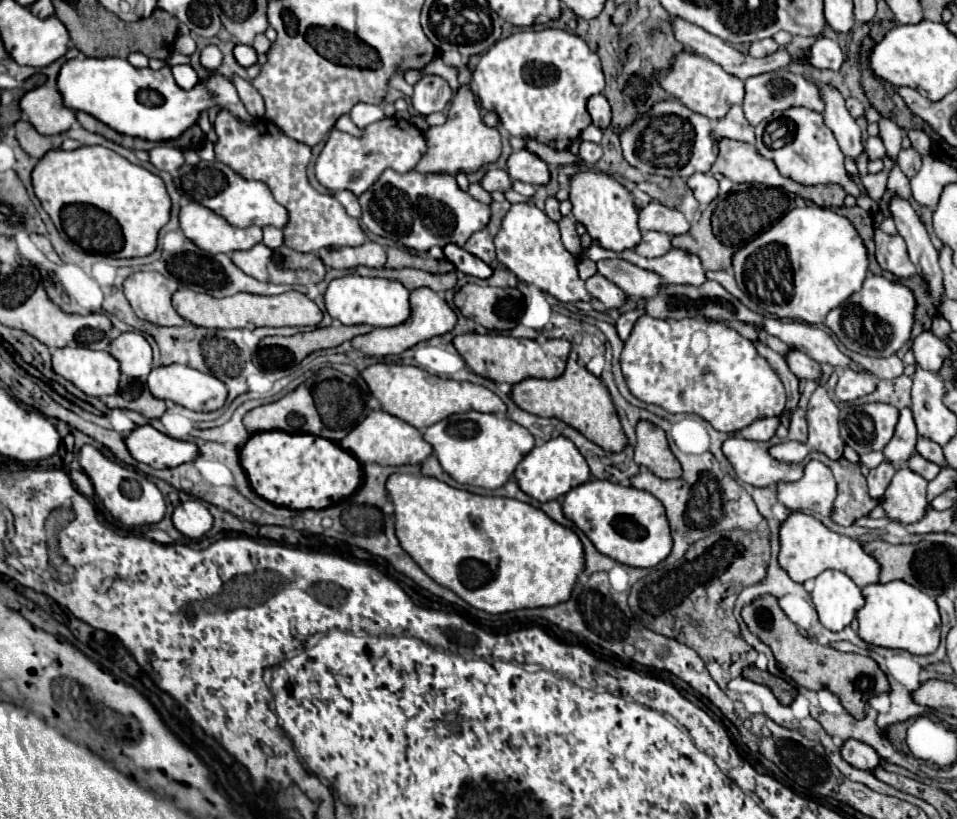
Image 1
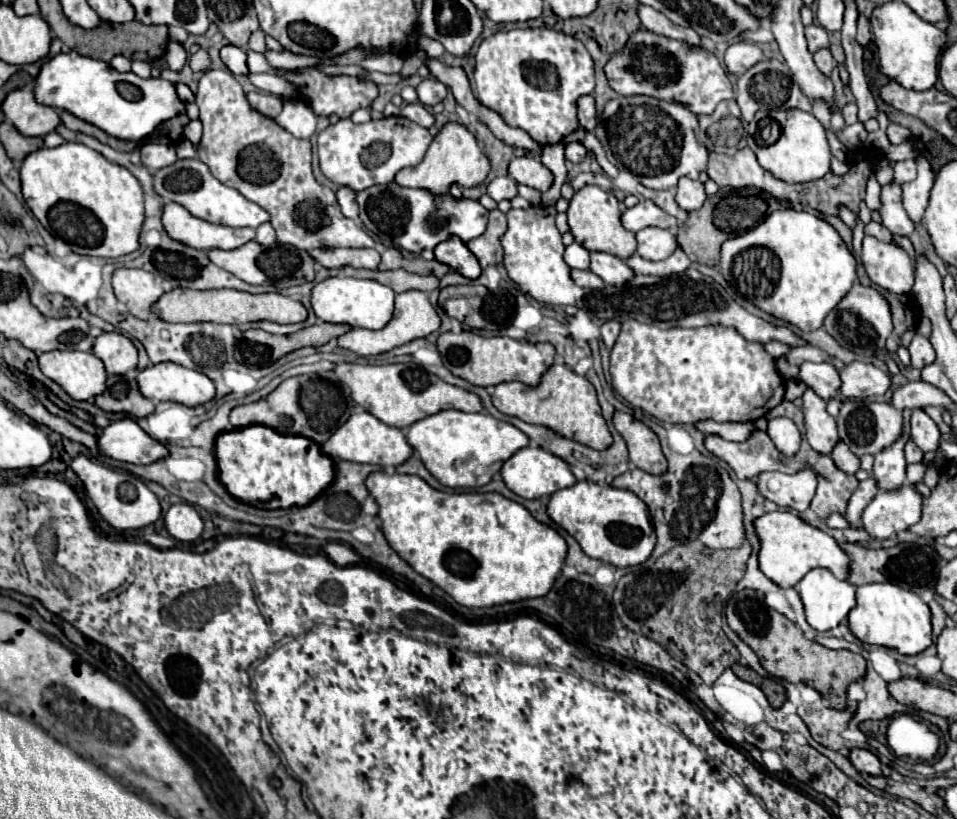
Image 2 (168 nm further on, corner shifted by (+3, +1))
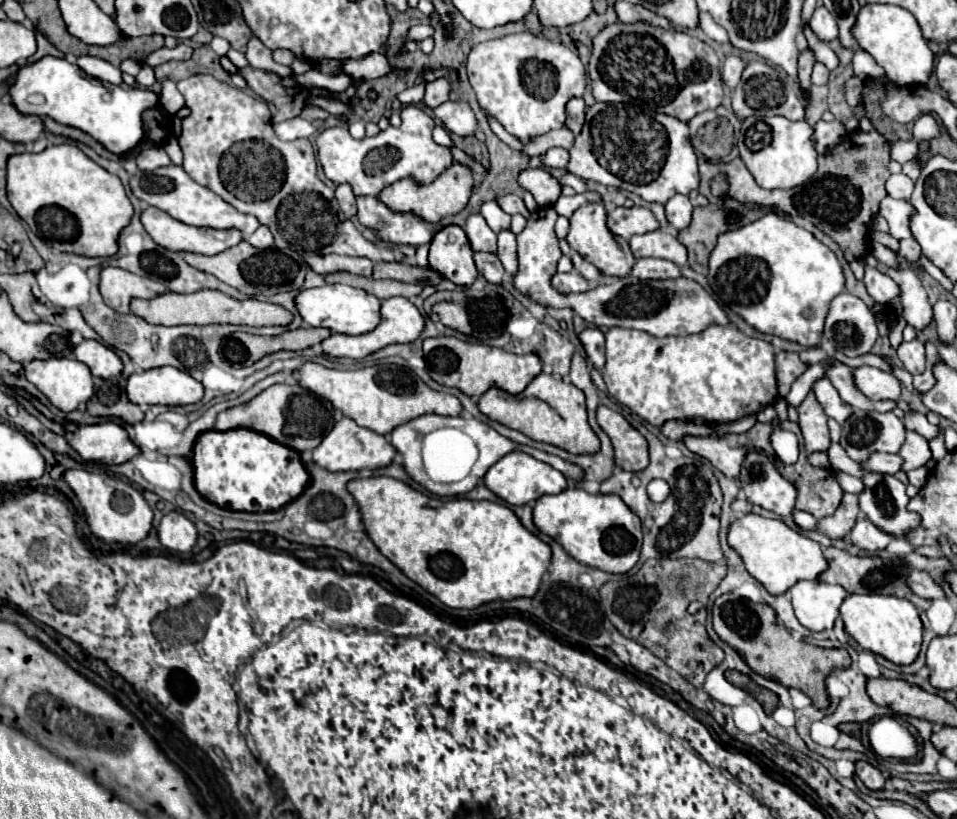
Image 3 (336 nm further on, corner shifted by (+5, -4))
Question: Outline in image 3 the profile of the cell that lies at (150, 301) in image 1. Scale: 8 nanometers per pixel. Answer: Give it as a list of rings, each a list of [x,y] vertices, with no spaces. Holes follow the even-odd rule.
[[[105,267],[99,277],[99,291],[111,309],[117,313],[129,313],[129,301],[133,297],[153,299],[157,295],[163,295],[167,289],[157,279],[157,275],[141,277],[119,267]]]

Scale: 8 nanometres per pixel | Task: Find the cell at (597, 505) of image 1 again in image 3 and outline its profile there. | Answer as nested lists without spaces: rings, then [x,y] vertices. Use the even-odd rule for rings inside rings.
[[[571,487],[557,495],[543,495],[533,505],[533,523],[583,565],[607,573],[627,573],[639,559],[641,521],[617,495],[591,495],[581,487]]]

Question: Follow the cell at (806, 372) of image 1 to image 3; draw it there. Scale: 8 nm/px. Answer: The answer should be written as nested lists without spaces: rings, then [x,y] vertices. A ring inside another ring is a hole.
[[[827,377],[821,379],[821,381],[817,381],[817,383],[813,385],[813,391],[815,391],[817,401],[821,403],[823,411],[827,413],[827,417],[835,419],[835,421],[841,423],[841,425],[851,417],[853,407],[851,407],[851,405],[845,405],[845,403],[841,401],[837,389],[833,389],[833,385],[829,383]]]

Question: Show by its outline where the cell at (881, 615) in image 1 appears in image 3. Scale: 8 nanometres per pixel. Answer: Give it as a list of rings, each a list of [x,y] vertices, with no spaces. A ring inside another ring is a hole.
[[[849,595],[841,605],[841,619],[845,631],[867,651],[885,657],[895,665],[911,665],[917,659],[923,639],[923,625],[919,611],[907,599],[889,595]]]

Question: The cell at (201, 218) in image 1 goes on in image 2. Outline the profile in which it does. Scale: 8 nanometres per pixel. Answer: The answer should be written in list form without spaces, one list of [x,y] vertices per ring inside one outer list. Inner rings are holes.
[[[169,202],[163,208],[163,226],[173,240],[199,250],[235,250],[255,238],[253,228],[229,228],[195,218],[181,204]]]

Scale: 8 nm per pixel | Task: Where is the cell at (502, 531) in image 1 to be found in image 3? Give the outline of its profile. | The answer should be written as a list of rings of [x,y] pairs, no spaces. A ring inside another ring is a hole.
[[[393,477],[353,479],[347,483],[347,491],[357,501],[365,533],[377,549],[411,581],[435,595],[447,607],[475,609],[489,601],[533,597],[549,567],[549,545],[529,533],[515,513],[501,503],[427,497]]]

